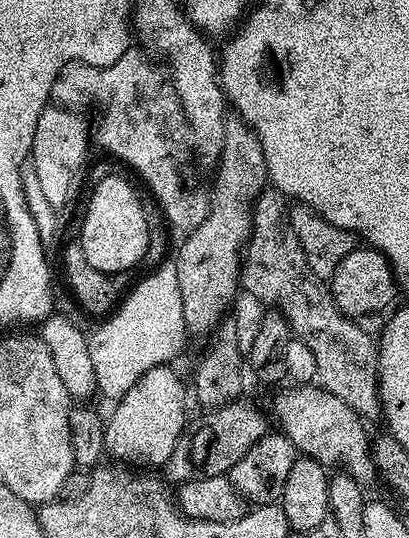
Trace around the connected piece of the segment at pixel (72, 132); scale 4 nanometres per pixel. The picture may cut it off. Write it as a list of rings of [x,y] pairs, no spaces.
[[[58,104],[48,105],[37,120],[37,132],[33,132],[33,144],[29,158],[36,168],[41,190],[45,192],[45,198],[54,208],[59,208],[62,202],[69,201],[83,186],[83,169],[87,166],[87,142],[89,146],[89,122],[87,126],[86,120],[79,114],[82,113]]]

